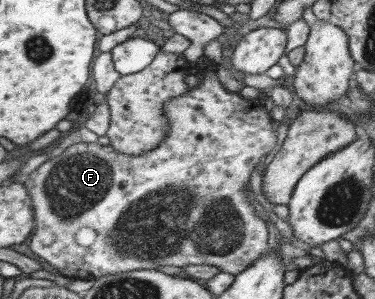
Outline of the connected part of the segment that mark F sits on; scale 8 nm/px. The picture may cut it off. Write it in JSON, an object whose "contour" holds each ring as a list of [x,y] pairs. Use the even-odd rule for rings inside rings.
{"contour":[[[207,59],[198,67],[193,66],[193,73],[201,75],[199,86],[188,88],[185,93],[172,97],[164,103],[162,114],[168,121],[168,133],[164,141],[157,147],[142,153],[141,155],[125,155],[115,151],[110,145],[101,146],[97,142],[85,143],[78,142],[66,147],[65,150],[55,157],[39,164],[27,174],[27,179],[22,186],[26,189],[30,197],[33,210],[33,223],[31,239],[29,239],[29,249],[41,259],[45,259],[56,273],[70,279],[97,279],[103,275],[113,275],[127,271],[155,270],[159,266],[187,267],[187,265],[207,265],[219,269],[219,272],[226,272],[234,277],[241,274],[243,269],[253,266],[253,263],[268,251],[267,239],[269,231],[265,222],[254,214],[250,201],[246,199],[246,191],[249,190],[248,179],[251,170],[259,164],[261,157],[269,153],[275,145],[276,132],[272,132],[270,120],[257,101],[251,102],[243,98],[238,93],[225,90],[216,73],[212,72],[214,67]]]}

